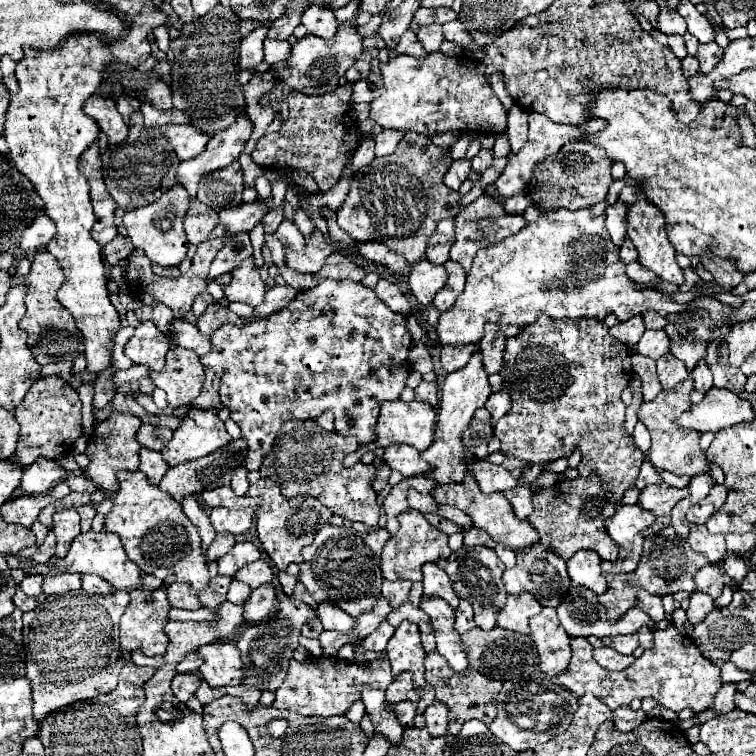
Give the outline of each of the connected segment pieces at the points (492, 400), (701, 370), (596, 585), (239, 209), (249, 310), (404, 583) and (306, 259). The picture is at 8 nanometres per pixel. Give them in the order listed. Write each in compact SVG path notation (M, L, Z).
M500 390L500 392L490 394L490 398L486 400L486 408L488 408L490 416L492 416L490 418L490 426L494 426L510 410L510 396L508 396L508 392Z
M700 360L698 366L692 370L692 378L694 378L696 390L700 390L700 392L708 392L708 390L710 390L710 386L712 386L712 376L710 376L708 364L706 364L704 360Z
M580 550L576 552L568 562L568 576L574 584L582 584L596 594L602 594L606 590L606 580L600 570L600 556L592 550Z
M256 202L240 204L228 210L222 210L218 214L218 224L226 226L226 232L238 234L238 232L250 232L258 220L264 216L266 208L260 208Z
M232 302L228 304L228 310L232 310L236 316L240 316L242 320L250 320L252 314L254 314L254 308L248 306L248 304L242 304L242 302Z
M384 580L382 596L390 602L392 608L396 608L396 606L400 606L400 604L404 604L408 600L410 588L412 588L412 582L408 582L408 580L400 580L400 582Z
M316 230L308 240L306 240L306 250L304 254L296 254L296 252L286 252L286 264L296 270L296 272L308 272L314 274L324 266L324 260L336 250L336 246L326 240L320 230Z

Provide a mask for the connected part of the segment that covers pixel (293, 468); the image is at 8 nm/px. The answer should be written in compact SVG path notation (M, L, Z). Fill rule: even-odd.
M288 420L278 430L276 442L272 444L268 458L264 458L264 462L260 466L260 474L262 474L262 478L276 480L276 484L280 486L280 490L286 498L294 498L298 494L300 496L314 496L324 506L328 506L336 516L342 516L342 518L348 518L348 520L354 520L354 522L364 522L368 526L376 526L378 516L380 516L380 508L376 504L376 492L372 490L374 466L372 464L366 464L366 466L354 464L352 468L342 466L344 456L350 454L350 452L356 452L356 450L358 450L356 438L344 438L336 432L326 432L318 424L314 424L314 420Z

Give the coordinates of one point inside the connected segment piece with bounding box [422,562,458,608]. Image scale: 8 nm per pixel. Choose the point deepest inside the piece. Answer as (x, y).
(436, 583)

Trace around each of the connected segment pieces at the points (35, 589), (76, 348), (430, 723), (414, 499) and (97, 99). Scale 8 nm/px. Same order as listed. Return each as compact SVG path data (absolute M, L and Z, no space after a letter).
M26 574L20 582L20 590L28 596L40 596L42 592L42 576L40 574Z
M40 252L32 260L32 270L28 274L28 292L26 292L26 316L20 322L20 328L28 332L28 348L40 364L54 364L64 360L76 360L84 352L84 334L80 334L74 324L72 314L56 300L56 292L64 282L64 274L56 258L48 252Z
M436 700L432 702L426 712L424 712L424 720L426 720L426 728L430 732L430 736L444 736L448 730L448 706L444 706L444 702Z
M414 488L408 492L408 504L410 508L416 508L418 512L440 512L440 504L432 498L432 494L420 494Z
M90 96L84 102L84 112L96 120L100 130L108 136L108 144L116 146L128 136L128 126L124 124L114 100L102 96Z

